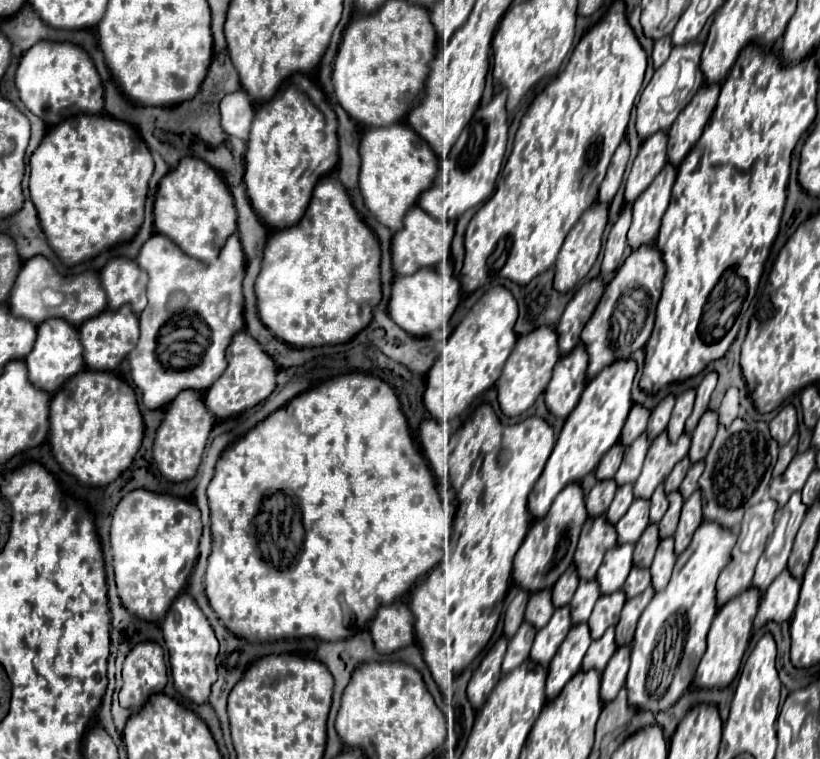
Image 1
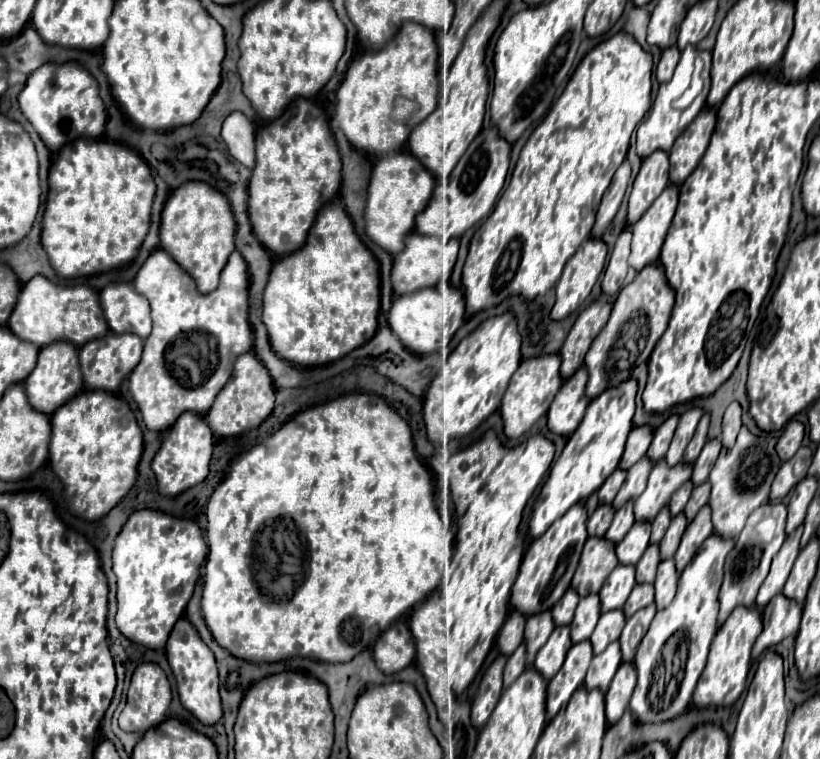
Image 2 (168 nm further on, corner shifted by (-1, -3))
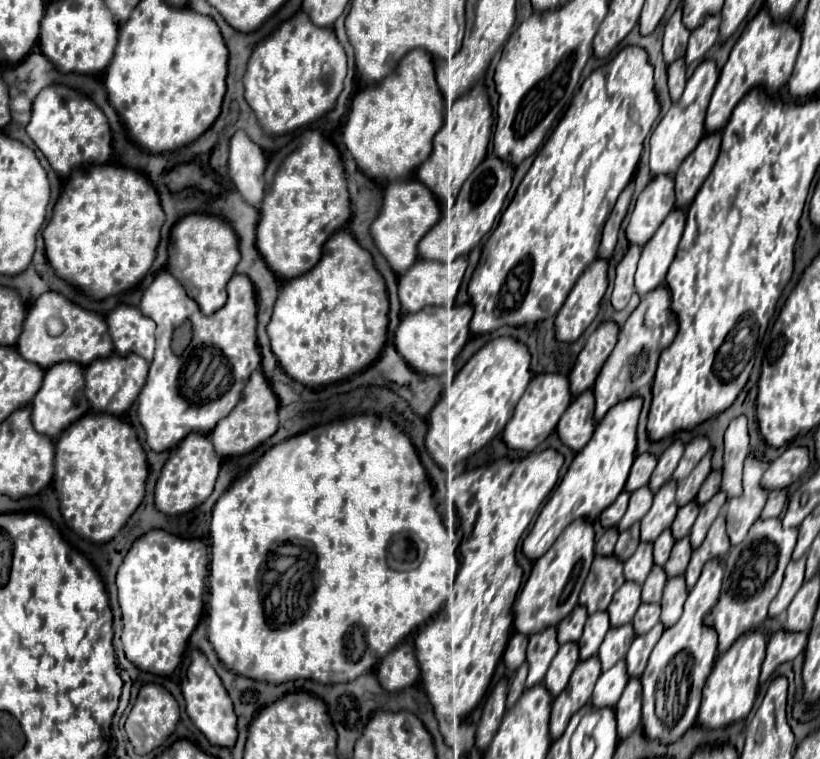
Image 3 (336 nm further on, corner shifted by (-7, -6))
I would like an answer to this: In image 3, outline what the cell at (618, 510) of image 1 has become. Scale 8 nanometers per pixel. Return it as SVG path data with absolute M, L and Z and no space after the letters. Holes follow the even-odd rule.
M636 522L636 524L632 524L632 528L620 532L616 548L614 548L614 556L618 556L620 560L630 558L636 550L638 542L640 542L640 522Z

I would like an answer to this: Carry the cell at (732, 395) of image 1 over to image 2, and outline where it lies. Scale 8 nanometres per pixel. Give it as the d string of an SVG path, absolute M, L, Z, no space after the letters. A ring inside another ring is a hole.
M730 403L726 413L724 413L724 421L722 421L722 435L720 435L720 441L726 449L732 449L734 447L734 441L736 441L736 435L742 427L742 421L740 421L740 403Z

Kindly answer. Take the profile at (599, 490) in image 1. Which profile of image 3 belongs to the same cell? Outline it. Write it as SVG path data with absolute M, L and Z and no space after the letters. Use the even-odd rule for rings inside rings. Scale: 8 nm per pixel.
M612 526L612 528L606 528L604 534L596 540L596 554L604 554L604 556L610 556L614 554L614 544L618 540L618 528Z

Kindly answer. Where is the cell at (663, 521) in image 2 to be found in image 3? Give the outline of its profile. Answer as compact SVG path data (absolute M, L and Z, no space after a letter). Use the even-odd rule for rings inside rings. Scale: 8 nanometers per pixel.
M666 528L654 542L654 562L658 566L664 566L668 556L670 556L670 550L674 546L674 536L672 536L672 530Z

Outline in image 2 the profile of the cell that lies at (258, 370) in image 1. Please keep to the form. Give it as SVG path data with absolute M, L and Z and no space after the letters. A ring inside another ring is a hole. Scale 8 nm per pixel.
M248 351L242 357L238 357L230 381L216 397L210 413L206 413L204 419L212 429L212 433L224 439L224 437L242 435L258 427L272 413L272 409L274 409L274 383L270 381L270 373L266 373L266 367L254 357L252 351Z

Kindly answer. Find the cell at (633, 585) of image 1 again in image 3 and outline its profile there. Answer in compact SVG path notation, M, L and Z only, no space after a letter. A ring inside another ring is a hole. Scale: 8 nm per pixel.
M642 604L632 620L636 634L646 634L660 618L660 604Z

